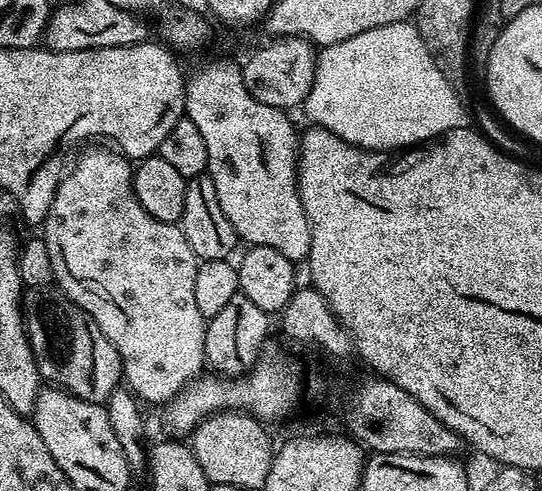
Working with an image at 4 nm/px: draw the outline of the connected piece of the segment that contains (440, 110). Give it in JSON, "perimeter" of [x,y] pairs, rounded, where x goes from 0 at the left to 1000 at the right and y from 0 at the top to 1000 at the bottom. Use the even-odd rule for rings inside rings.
{"perimeter":[[[758,43],[703,51],[701,57],[664,65],[627,90],[596,96],[583,116],[585,138],[561,210],[561,226],[577,255],[613,267],[616,275],[670,305],[723,310],[756,301],[869,251],[852,208],[856,204],[808,143],[773,61]]]}

